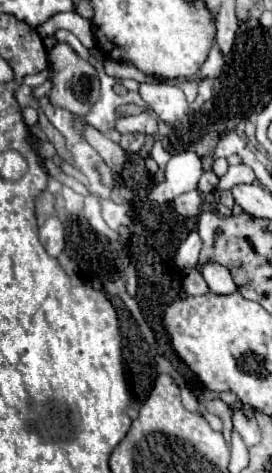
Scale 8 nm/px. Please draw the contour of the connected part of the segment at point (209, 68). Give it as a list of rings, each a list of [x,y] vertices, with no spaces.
[[[212,47],[212,51],[210,51],[210,55],[208,55],[206,63],[202,65],[200,73],[198,73],[196,77],[192,77],[192,79],[202,79],[202,77],[216,77],[216,75],[220,73],[222,65],[224,65],[224,61],[222,61],[222,55],[220,55],[218,47]]]

